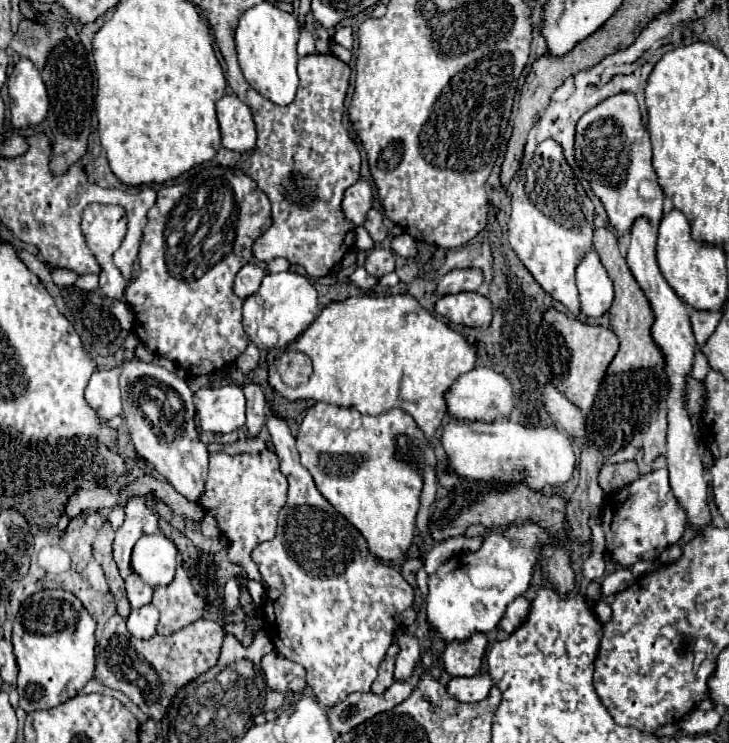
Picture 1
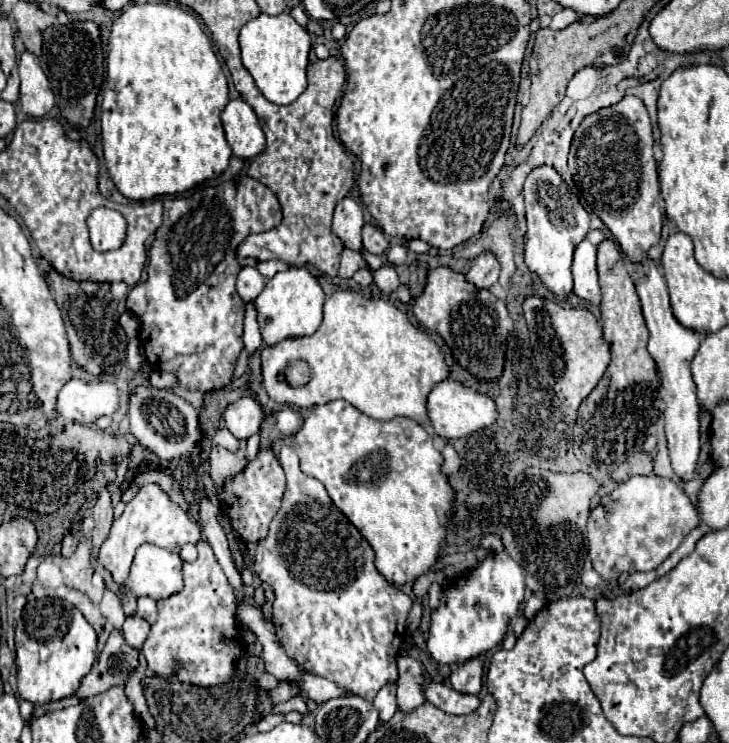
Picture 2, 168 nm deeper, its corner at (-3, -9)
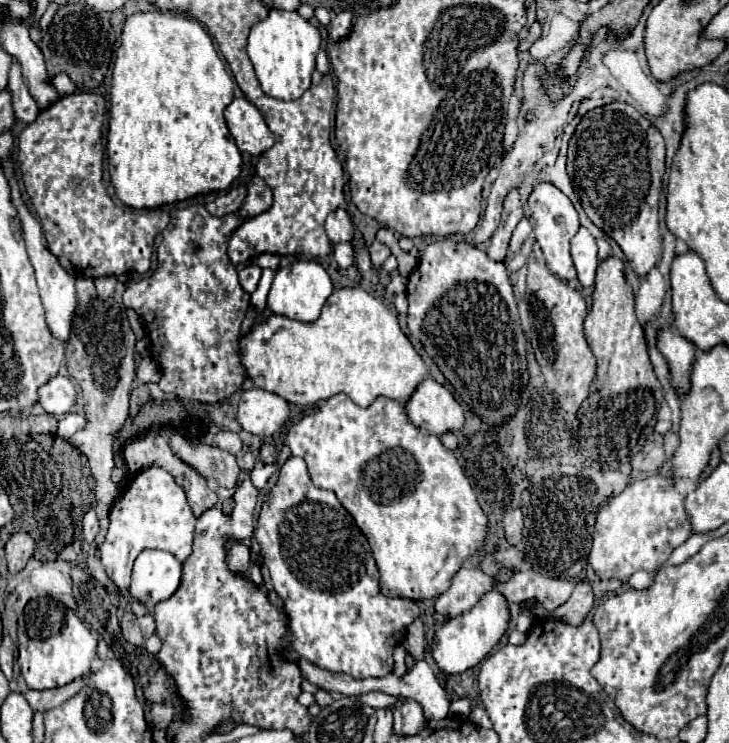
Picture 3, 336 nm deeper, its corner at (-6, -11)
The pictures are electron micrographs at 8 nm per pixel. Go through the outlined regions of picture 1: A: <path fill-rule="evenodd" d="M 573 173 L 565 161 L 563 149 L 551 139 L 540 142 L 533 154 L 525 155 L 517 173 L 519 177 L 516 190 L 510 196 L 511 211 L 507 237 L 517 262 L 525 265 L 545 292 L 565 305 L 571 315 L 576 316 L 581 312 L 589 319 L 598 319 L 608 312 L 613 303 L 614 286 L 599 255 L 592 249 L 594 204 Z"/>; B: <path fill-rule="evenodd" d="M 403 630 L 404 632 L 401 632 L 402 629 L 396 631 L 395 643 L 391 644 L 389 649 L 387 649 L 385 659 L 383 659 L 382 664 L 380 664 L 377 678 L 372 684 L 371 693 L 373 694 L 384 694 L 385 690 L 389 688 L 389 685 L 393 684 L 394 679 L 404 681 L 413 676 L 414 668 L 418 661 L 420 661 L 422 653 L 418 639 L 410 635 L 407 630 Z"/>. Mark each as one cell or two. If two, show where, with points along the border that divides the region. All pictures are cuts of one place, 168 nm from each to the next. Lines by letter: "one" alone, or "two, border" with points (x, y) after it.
A: two, border (591, 248), (578, 261), (574, 269), (580, 311)
B: two, border (395, 642), (399, 650), (394, 660), (394, 678)

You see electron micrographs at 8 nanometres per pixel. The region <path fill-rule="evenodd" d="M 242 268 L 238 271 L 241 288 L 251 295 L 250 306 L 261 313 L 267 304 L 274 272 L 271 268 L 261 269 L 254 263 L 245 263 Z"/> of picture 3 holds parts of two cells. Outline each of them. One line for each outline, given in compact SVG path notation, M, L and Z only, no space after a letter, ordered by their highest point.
M245 263L245 265L242 265L242 268L243 269L238 271L241 288L249 294L253 293L257 284L259 284L259 280L261 280L262 269L259 265L254 263Z
M271 268L262 269L262 277L253 293L250 293L250 306L255 307L261 313L267 304L267 296L271 288L274 272Z

